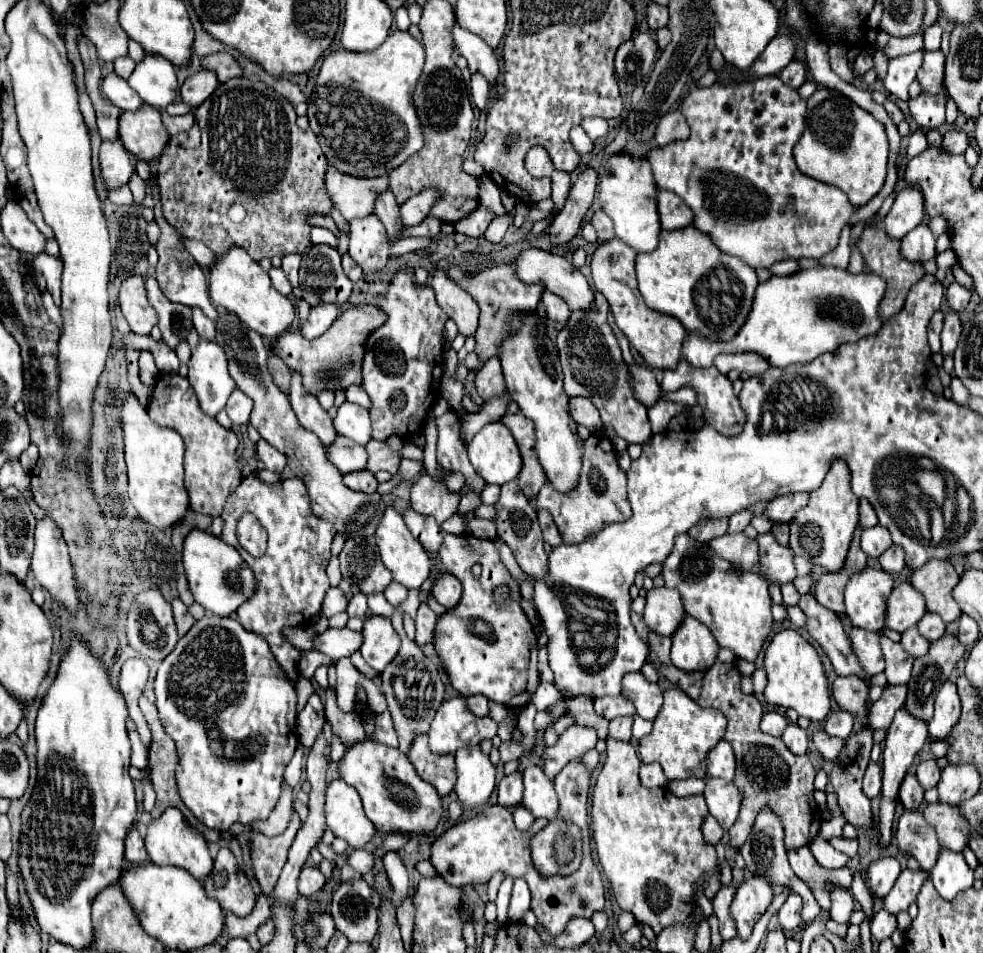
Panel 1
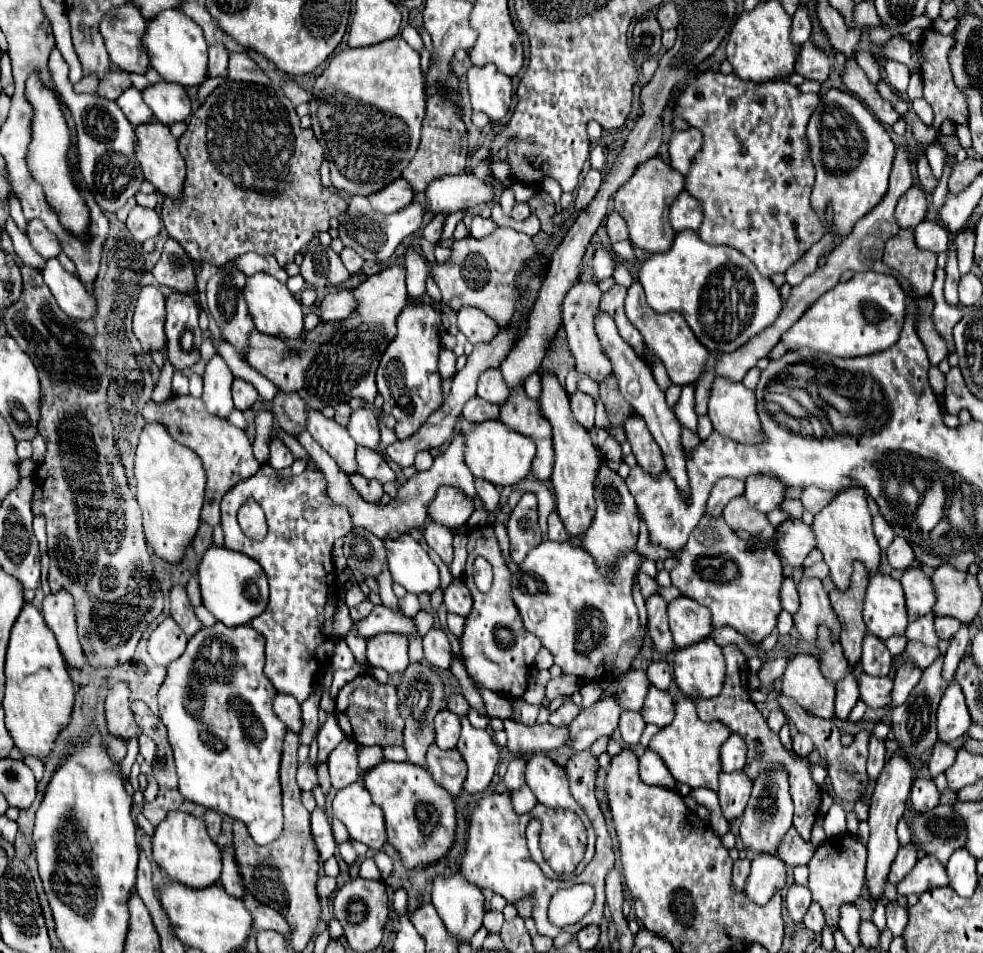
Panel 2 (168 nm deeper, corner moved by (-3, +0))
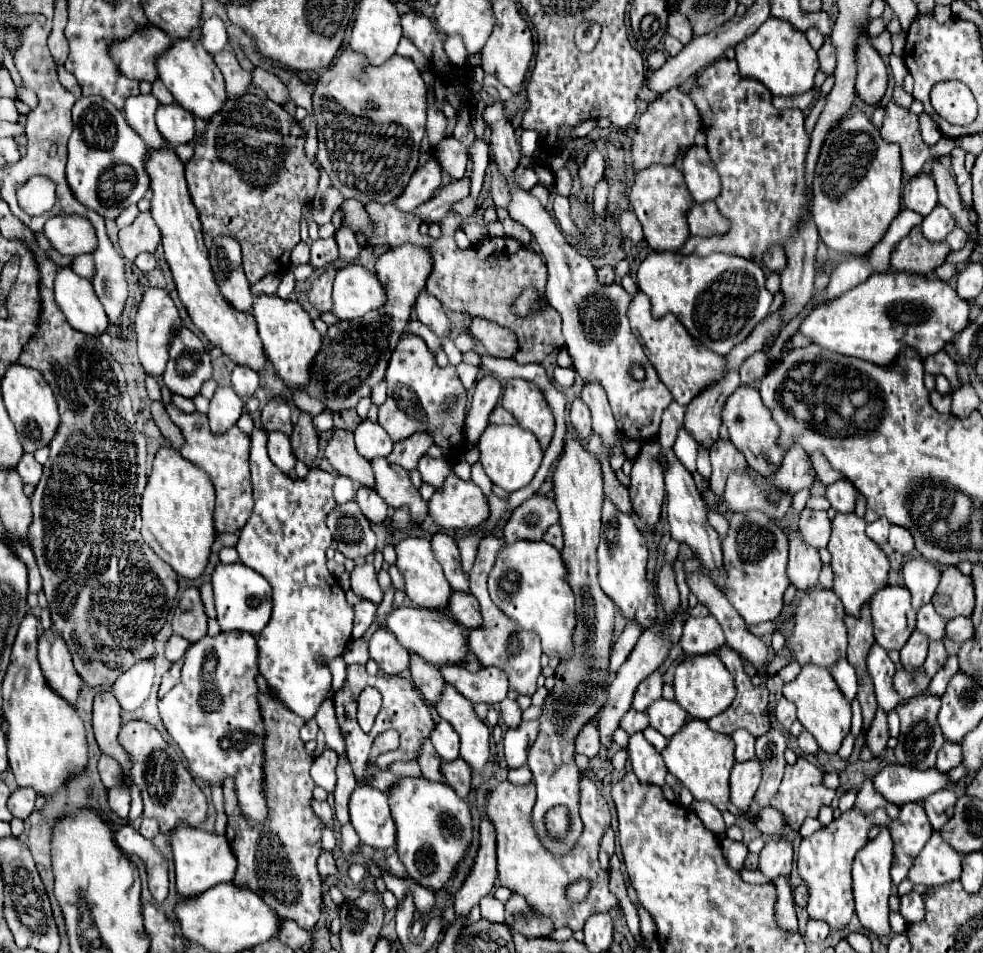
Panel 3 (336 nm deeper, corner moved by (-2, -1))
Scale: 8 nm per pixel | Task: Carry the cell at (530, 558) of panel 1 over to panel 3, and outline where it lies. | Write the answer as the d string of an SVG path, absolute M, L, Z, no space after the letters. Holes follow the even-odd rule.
M534 494L512 512L504 528L504 542L506 544L514 544L518 540L538 542L542 540L548 526L556 522L558 522L556 504L546 496Z

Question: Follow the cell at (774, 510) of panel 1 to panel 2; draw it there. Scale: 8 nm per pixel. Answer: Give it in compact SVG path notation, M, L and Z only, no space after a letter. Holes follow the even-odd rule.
M805 487L803 495L801 495L801 501L803 501L805 511L819 513L825 505L831 503L833 497L835 497L833 491L825 491L825 489L819 489L819 487Z

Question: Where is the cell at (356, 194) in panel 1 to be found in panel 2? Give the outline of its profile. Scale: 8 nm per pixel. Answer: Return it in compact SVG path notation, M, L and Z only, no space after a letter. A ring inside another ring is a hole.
M397 179L391 187L379 191L379 195L371 195L369 201L379 213L395 213L413 201L413 189L405 179Z

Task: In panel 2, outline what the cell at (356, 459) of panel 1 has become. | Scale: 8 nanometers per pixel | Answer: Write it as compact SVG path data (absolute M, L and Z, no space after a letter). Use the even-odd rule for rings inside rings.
M367 447L357 449L357 463L359 473L367 479L375 479L379 483L397 483L397 471L391 467L389 459L379 457L377 451L371 451Z

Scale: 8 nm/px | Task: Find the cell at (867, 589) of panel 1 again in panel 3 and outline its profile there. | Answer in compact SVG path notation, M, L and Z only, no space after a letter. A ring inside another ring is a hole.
M884 586L870 600L874 638L884 650L900 650L914 632L916 612L910 606L910 592L904 586Z

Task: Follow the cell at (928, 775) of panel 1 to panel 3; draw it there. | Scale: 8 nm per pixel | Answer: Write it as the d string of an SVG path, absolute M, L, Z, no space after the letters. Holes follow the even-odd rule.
M944 742L944 746L938 752L938 760L936 760L936 770L940 772L948 772L952 768L956 768L962 762L962 748L960 744L952 744L952 742Z

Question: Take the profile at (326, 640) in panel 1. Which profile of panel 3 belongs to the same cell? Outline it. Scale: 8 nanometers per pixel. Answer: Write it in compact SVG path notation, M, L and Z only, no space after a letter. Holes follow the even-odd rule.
M402 606L392 610L392 614L386 620L386 628L398 638L398 642L408 648L410 652L418 652L426 662L430 664L458 664L464 654L468 652L466 636L462 634L460 624L450 616L436 610L426 608L414 608L414 606Z

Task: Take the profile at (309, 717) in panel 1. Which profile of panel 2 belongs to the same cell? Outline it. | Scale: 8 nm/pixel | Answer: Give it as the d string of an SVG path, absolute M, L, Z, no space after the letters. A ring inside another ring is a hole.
M329 715L325 725L319 729L319 737L317 737L317 743L319 743L319 753L317 753L317 765L321 763L327 763L329 759L329 753L343 741L343 731L339 731L339 723L335 719L335 715Z

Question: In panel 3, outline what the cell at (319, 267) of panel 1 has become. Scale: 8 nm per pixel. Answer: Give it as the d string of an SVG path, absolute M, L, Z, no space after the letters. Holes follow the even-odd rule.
M334 238L328 240L316 240L310 246L310 260L308 264L312 266L314 272L322 272L322 268L328 268L332 262L338 262L338 246Z

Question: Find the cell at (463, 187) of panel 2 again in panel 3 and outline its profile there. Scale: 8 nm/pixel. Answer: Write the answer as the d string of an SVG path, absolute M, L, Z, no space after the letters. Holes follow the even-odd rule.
M518 166L514 170L514 176L516 176L514 184L518 184L518 188L522 188L524 192L530 192L530 188L534 184L538 184L538 176L536 176L536 172L530 166Z

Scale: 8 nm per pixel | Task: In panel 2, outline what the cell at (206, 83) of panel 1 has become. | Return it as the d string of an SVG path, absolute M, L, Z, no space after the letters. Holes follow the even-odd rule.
M209 45L209 77L217 77L227 71L229 51L223 45Z

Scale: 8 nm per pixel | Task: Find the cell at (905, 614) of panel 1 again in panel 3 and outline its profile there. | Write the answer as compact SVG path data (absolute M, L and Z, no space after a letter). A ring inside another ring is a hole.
M912 558L902 568L904 584L912 594L912 608L918 610L928 604L936 592L940 580L940 568L928 560Z

